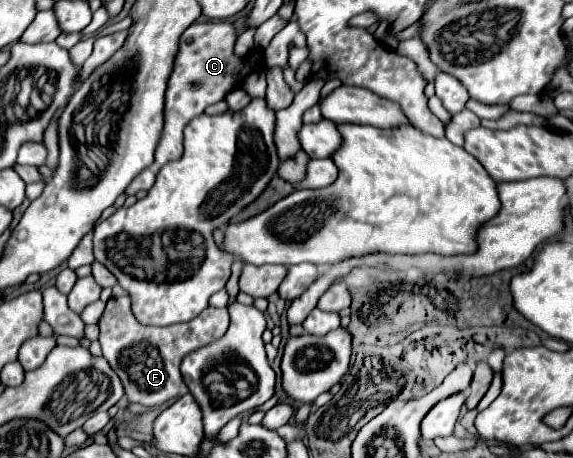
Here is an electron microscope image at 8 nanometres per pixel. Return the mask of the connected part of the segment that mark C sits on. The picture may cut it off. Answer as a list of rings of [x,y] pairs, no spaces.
[[[226,21],[194,23],[184,31],[180,51],[178,51],[178,57],[176,57],[176,65],[174,65],[174,71],[170,75],[168,89],[166,89],[166,107],[164,107],[166,125],[164,125],[164,131],[162,131],[162,139],[156,147],[154,163],[148,169],[144,169],[130,183],[130,187],[126,189],[128,195],[136,195],[140,189],[148,191],[154,185],[154,179],[156,179],[158,171],[166,163],[182,157],[182,153],[184,153],[182,131],[188,125],[188,121],[202,115],[208,105],[224,101],[226,95],[232,93],[236,87],[242,87],[242,83],[248,77],[248,69],[254,69],[254,71],[266,69],[262,51],[252,51],[250,55],[240,57],[240,55],[234,53],[234,41],[236,41],[236,29],[234,29],[234,25],[230,25]]]

